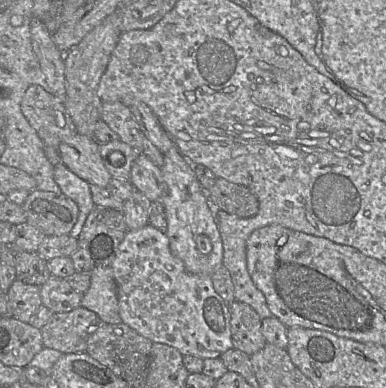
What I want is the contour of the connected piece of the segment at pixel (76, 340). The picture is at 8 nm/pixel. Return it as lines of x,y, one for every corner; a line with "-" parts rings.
82,306
68,312
53,314
41,328
42,343
46,348
54,349
62,354
86,352
87,339
102,323
98,315

